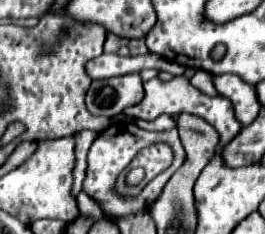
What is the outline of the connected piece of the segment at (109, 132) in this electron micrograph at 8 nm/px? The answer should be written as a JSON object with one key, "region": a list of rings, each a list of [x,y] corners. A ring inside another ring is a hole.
{"region":[[[119,122],[119,124],[111,124],[91,146],[89,150],[89,172],[87,172],[87,178],[85,178],[85,184],[83,184],[83,190],[93,198],[93,200],[101,200],[101,206],[107,214],[111,216],[123,216],[123,214],[131,214],[131,212],[139,212],[139,210],[147,210],[153,200],[161,194],[161,188],[165,186],[165,182],[169,180],[173,168],[179,168],[185,160],[185,150],[181,148],[181,142],[177,138],[177,130],[167,130],[167,132],[147,132],[147,130],[141,130],[139,126],[129,126],[127,122]],[[157,142],[165,142],[167,146],[171,146],[173,150],[173,162],[171,166],[161,172],[159,176],[155,176],[145,188],[143,192],[137,196],[137,198],[121,198],[113,186],[115,186],[115,180],[117,176],[129,166],[129,162],[147,146],[153,146]]]}

